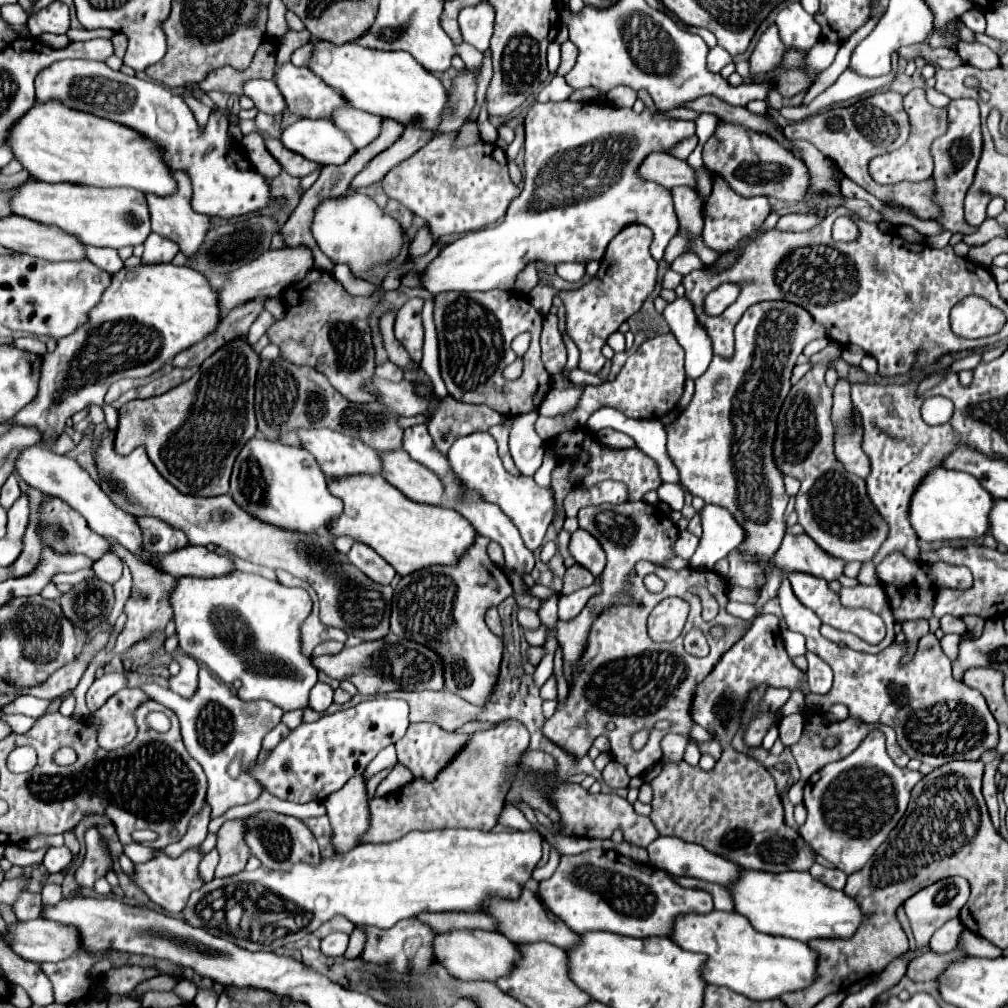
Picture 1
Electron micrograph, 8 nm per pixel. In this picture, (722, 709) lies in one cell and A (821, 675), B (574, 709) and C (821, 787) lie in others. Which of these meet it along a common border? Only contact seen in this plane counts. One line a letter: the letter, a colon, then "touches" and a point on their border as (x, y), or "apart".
A: touches (806, 681)
B: touches (708, 674)
C: apart

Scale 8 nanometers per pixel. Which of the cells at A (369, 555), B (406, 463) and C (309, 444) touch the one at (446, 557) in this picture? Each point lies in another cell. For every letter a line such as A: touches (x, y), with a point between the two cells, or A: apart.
A: touches (378, 553)
B: touches (406, 496)
C: touches (353, 475)

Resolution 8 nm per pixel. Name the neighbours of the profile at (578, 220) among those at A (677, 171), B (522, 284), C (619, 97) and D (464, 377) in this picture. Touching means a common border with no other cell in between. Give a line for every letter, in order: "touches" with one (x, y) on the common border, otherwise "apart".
A: touches (651, 179)
B: touches (522, 271)
C: touches (617, 105)
D: touches (474, 290)

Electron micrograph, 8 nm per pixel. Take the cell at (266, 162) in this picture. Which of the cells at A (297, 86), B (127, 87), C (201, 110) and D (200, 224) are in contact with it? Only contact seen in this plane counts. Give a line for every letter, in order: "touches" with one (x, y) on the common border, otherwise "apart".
A: apart
B: touches (251, 163)
C: apart
D: apart

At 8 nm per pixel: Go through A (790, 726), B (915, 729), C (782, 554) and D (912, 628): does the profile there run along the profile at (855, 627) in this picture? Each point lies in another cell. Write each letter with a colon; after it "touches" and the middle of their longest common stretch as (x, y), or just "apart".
A: apart
B: touches (800, 601)
C: touches (809, 573)
D: apart

